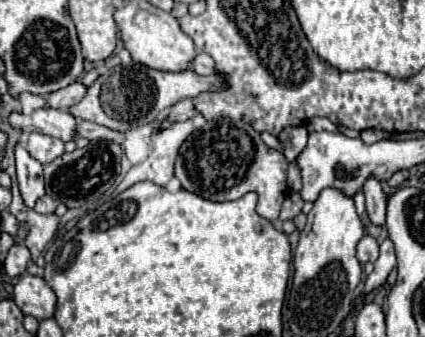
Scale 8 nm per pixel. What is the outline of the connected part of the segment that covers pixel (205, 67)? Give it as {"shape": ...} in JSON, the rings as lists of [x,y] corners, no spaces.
{"shape":[[[198,53],[196,55],[196,59],[194,59],[194,71],[198,75],[214,75],[214,73],[218,73],[216,65],[214,65],[214,59],[210,55],[206,55],[206,53]]]}

